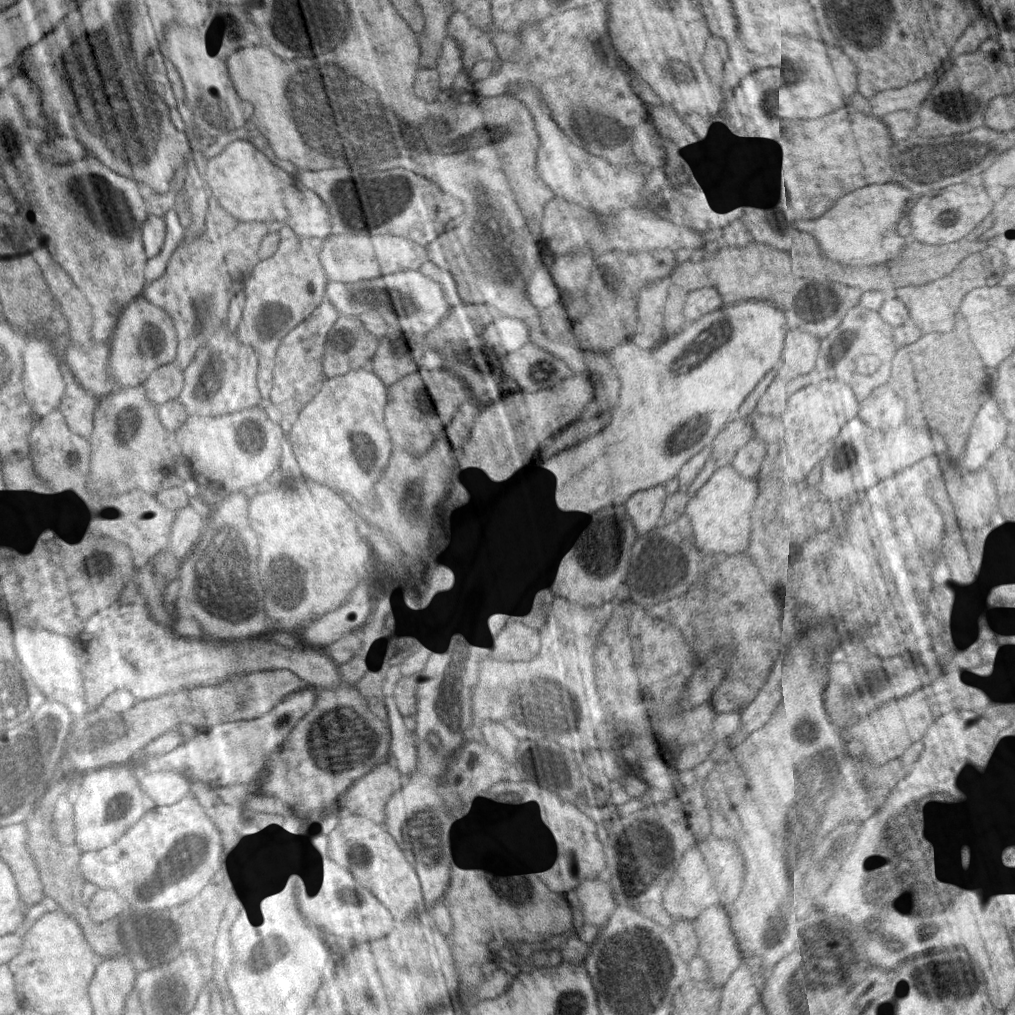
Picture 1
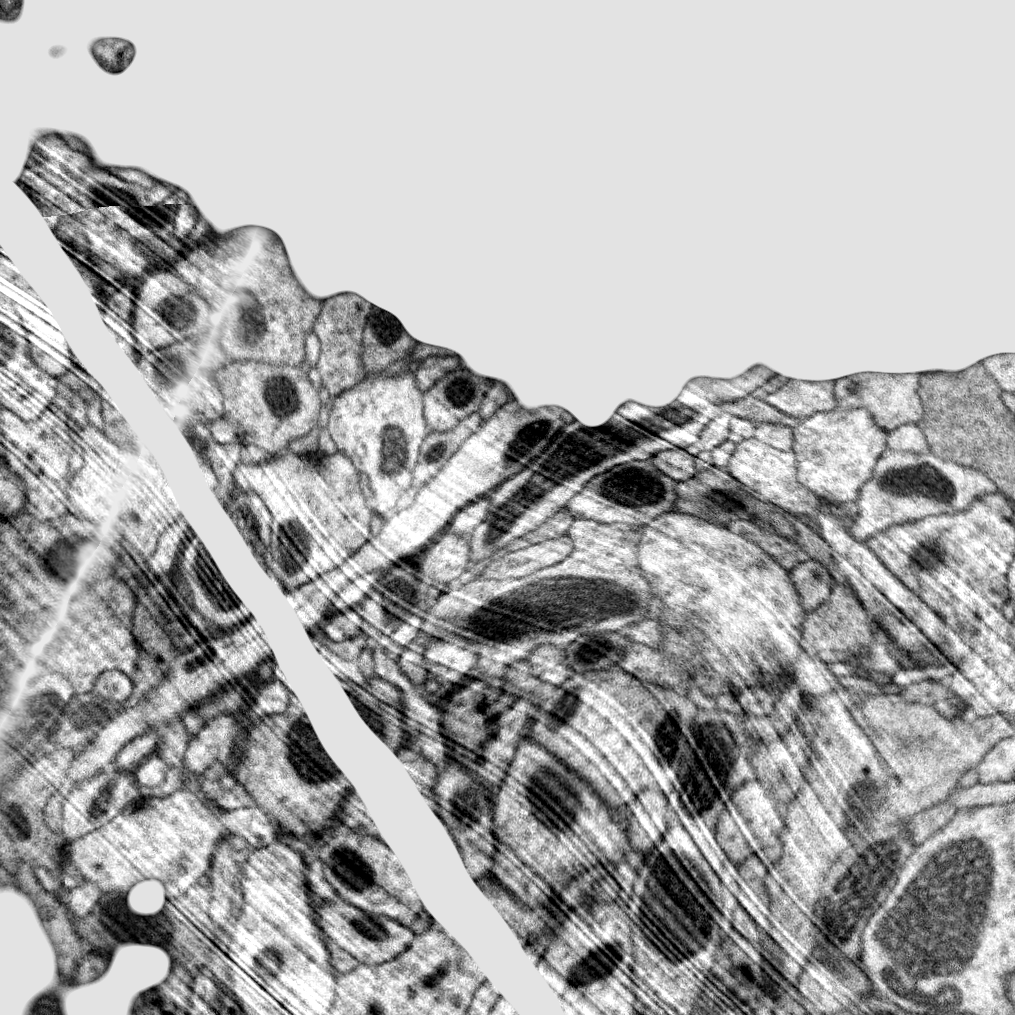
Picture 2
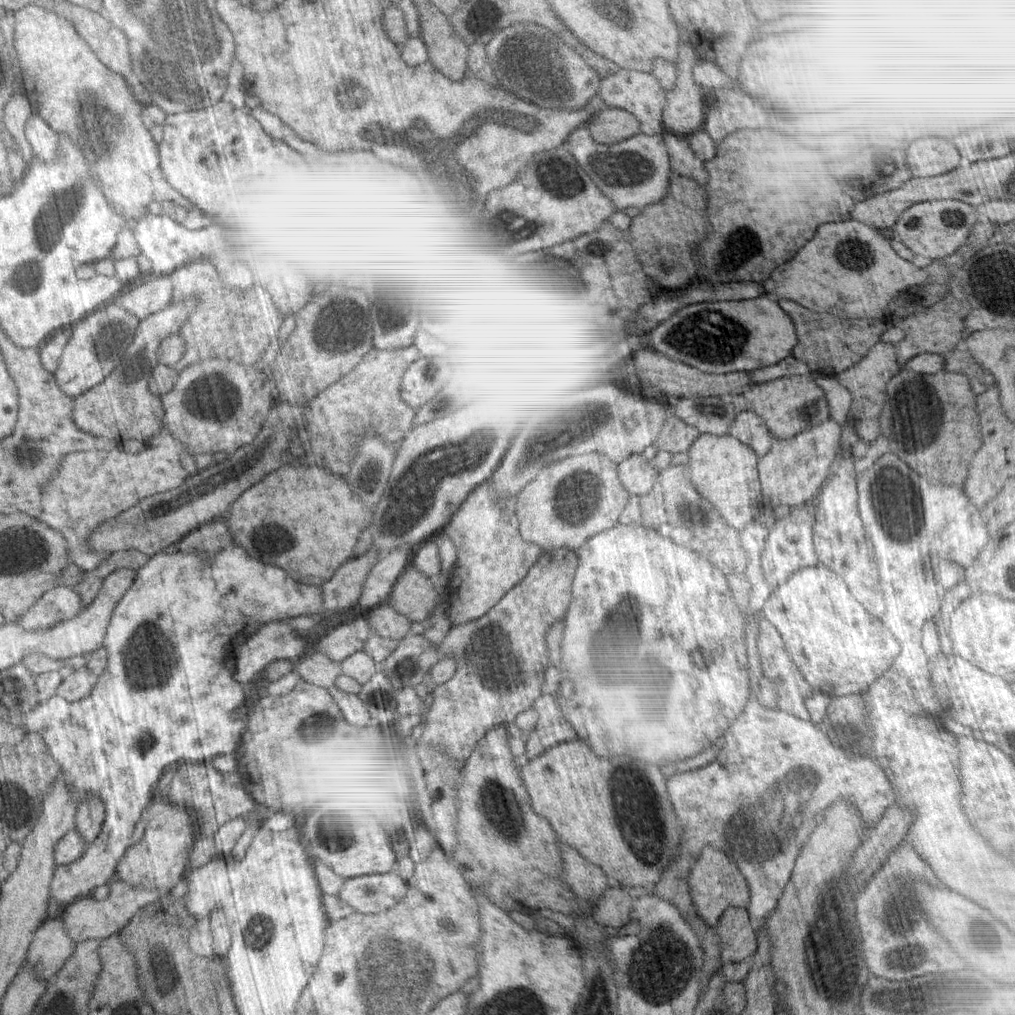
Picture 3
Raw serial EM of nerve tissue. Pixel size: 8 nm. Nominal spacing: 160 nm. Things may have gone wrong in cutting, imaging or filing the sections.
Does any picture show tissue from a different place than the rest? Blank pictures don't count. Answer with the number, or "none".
none

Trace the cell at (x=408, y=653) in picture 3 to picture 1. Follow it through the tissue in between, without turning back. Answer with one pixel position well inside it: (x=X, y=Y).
(x=559, y=695)

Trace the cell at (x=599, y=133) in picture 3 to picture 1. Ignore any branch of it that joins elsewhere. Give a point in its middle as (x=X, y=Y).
(x=649, y=145)

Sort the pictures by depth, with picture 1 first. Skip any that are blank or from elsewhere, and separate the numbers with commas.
1, 2, 3

